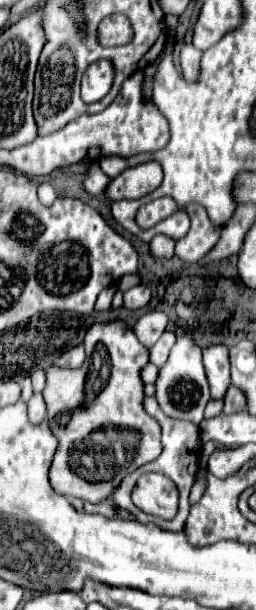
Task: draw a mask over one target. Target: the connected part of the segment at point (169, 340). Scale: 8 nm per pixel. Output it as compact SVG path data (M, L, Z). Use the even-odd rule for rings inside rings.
M165 331L163 337L149 349L149 361L157 367L163 367L167 363L167 357L169 357L169 351L175 343L175 333L173 331Z

